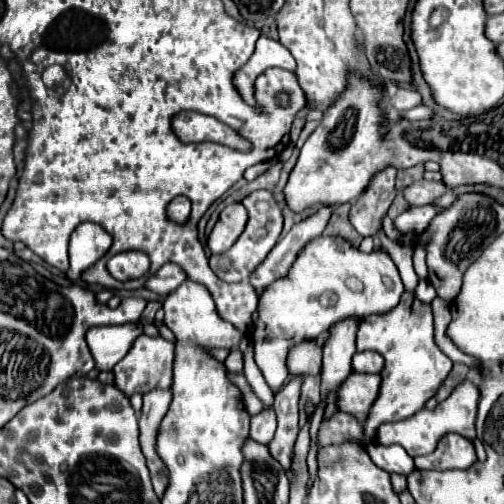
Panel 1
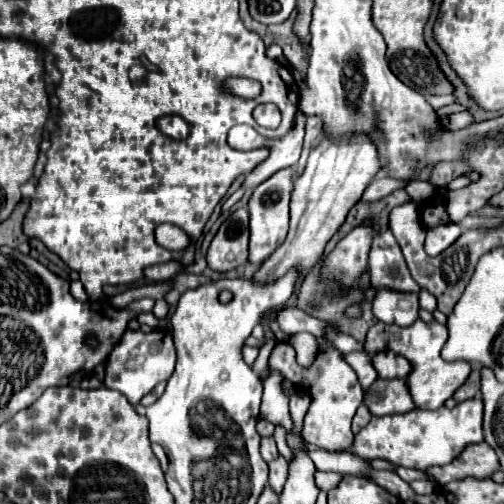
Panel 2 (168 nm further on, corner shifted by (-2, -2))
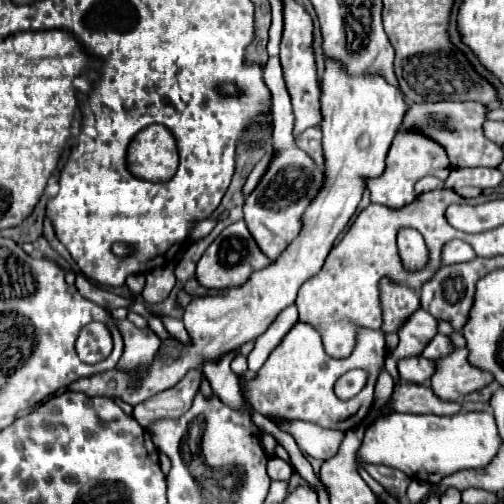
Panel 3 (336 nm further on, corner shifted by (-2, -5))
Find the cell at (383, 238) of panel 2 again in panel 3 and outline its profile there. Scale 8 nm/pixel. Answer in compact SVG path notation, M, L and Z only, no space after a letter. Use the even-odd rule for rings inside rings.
M384 280L382 308L384 308L382 332L392 334L392 332L398 332L402 324L420 308L420 298L410 288L388 284L388 280Z

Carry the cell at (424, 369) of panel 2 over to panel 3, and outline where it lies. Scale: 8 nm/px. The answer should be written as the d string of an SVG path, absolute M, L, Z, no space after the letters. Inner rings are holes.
M458 348L450 356L436 360L436 364L440 364L440 372L432 376L430 388L442 400L462 402L466 394L482 390L484 386L494 382L494 376L490 372L468 362L468 348Z

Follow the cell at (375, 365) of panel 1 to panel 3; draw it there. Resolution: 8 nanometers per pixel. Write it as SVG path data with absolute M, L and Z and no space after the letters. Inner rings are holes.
M414 356L414 358L408 358L408 360L400 360L398 370L400 370L402 380L424 384L424 382L430 382L430 378L434 376L436 362L426 360L422 356Z

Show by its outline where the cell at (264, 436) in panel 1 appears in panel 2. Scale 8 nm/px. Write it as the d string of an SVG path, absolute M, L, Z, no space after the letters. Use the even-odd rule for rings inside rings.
M262 437L260 441L260 453L264 457L264 461L272 461L278 457L278 449L276 449L276 443L272 437Z

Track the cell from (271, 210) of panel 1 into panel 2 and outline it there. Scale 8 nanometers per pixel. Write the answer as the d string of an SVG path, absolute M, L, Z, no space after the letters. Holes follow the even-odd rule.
M282 169L274 173L270 179L266 179L262 185L258 185L248 201L248 211L250 211L248 261L254 265L260 265L262 261L266 261L282 245L288 233L288 201L292 191L292 179L294 179L294 173L290 169Z

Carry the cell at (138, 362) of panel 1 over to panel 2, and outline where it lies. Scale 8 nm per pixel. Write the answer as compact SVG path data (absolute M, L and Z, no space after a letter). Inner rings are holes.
M164 329L144 333L140 331L126 331L122 335L120 345L112 351L108 363L106 363L106 379L104 385L108 389L120 391L132 405L138 405L140 399L150 393L158 383L164 383L174 373L176 363L176 351L172 343L172 335Z

